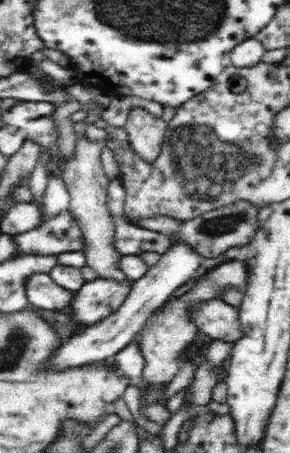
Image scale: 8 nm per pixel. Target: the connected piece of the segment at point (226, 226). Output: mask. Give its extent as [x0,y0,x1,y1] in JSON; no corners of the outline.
[135,199,263,259]

